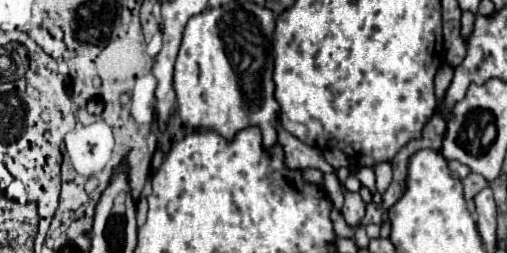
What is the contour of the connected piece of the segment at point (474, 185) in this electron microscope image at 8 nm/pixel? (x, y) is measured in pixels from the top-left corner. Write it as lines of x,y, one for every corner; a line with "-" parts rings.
469,174
465,180
463,180
463,190
465,190
465,200
471,200
477,192
481,192
483,188
487,186
485,178
481,178
479,174

